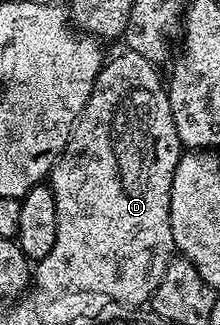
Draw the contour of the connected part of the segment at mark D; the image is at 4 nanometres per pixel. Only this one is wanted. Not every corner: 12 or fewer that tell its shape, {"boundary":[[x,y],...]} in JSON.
{"boundary":[[121,51],[50,173],[34,284],[149,303],[182,155],[157,65]]}

